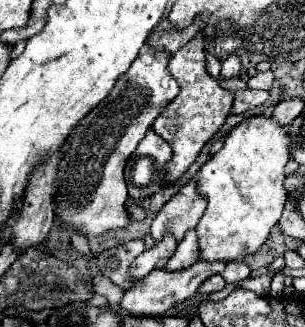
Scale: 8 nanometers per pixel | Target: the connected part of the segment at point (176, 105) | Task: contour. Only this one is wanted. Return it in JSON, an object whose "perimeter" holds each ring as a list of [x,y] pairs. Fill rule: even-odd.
{"perimeter":[[[198,32],[184,48],[174,52],[168,60],[168,70],[180,86],[180,94],[162,110],[154,120],[152,130],[162,136],[172,146],[172,158],[166,164],[164,186],[172,186],[196,160],[202,146],[220,130],[224,120],[230,114],[234,96],[224,90],[218,80],[214,80],[204,68],[204,34]]]}

